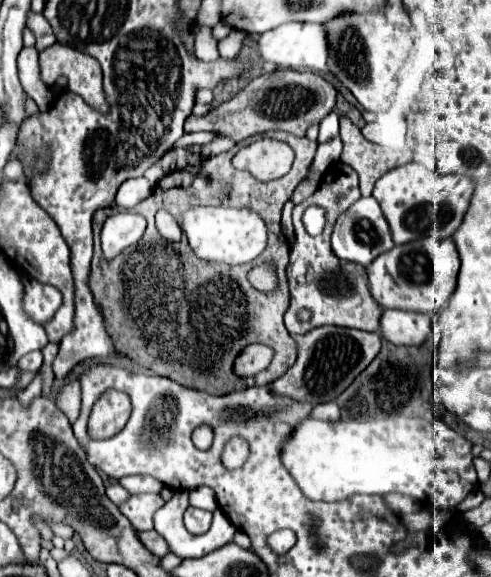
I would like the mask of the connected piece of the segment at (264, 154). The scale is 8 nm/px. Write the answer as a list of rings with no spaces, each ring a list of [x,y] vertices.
[[[258,139],[248,147],[242,147],[232,163],[238,169],[250,171],[256,179],[272,181],[288,173],[292,167],[292,149],[276,139]]]

